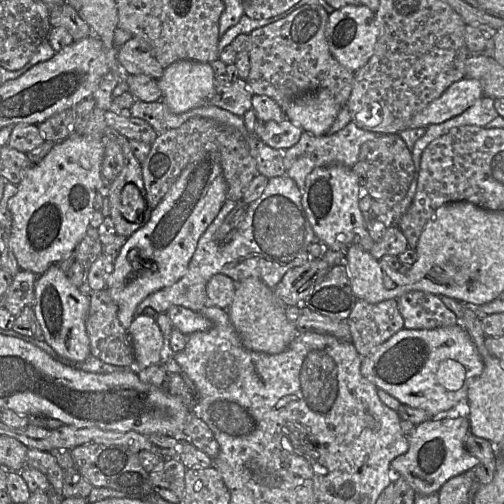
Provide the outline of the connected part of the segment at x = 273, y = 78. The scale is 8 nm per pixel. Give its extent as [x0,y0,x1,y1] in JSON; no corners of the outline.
[246,4,354,112]

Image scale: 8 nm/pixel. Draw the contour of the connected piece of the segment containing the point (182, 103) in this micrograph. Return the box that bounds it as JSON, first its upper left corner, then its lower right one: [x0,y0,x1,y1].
[157,60,216,114]

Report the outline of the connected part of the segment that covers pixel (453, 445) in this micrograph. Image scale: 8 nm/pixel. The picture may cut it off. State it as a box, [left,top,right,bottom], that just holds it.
[390,415,478,494]

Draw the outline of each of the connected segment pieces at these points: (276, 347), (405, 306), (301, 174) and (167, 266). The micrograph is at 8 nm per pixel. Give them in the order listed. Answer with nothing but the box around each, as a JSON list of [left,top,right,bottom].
[[226,277,299,354],[398,291,457,329],[283,121,383,192],[105,151,227,329]]

